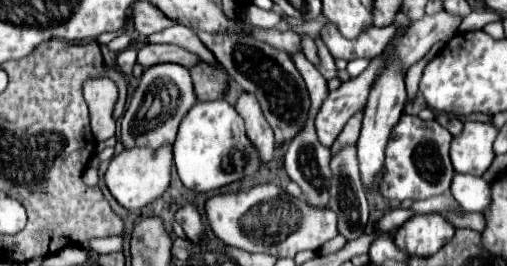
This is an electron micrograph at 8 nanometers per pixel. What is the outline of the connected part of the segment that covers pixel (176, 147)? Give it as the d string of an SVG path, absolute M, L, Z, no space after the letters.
M225 100L197 102L189 110L173 142L173 162L177 166L177 174L183 186L195 192L221 188L263 168L261 158L257 158L257 148L253 146L253 142L249 142L245 134L245 124L241 122L241 116Z

